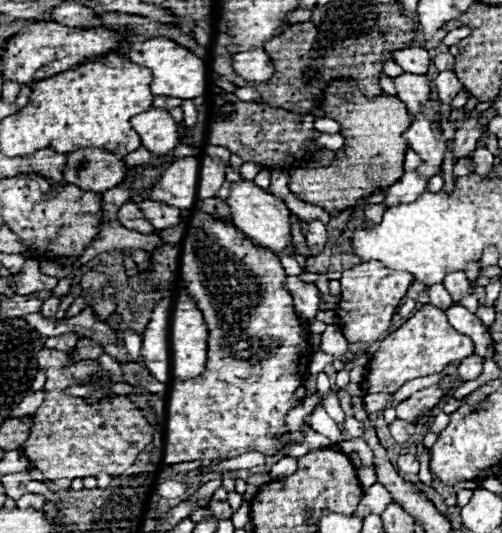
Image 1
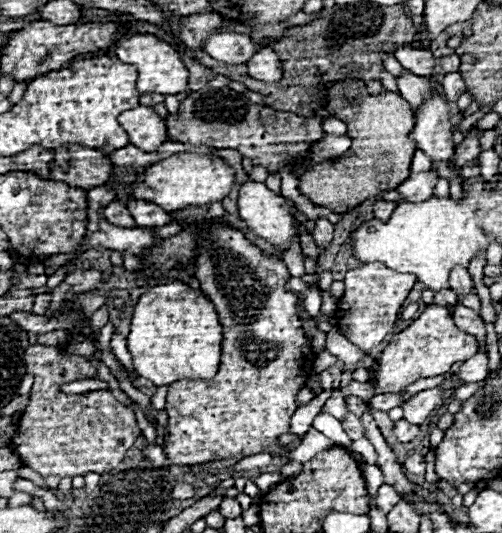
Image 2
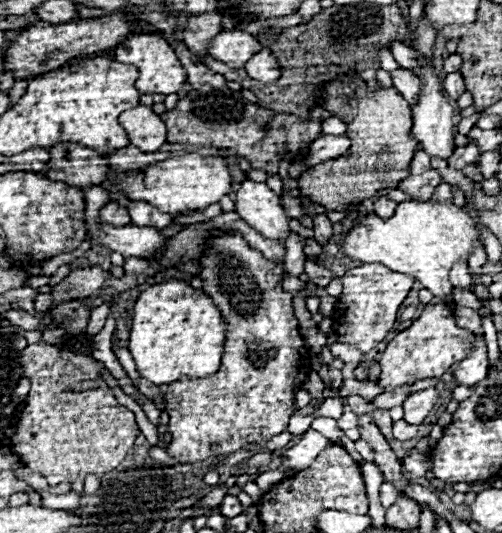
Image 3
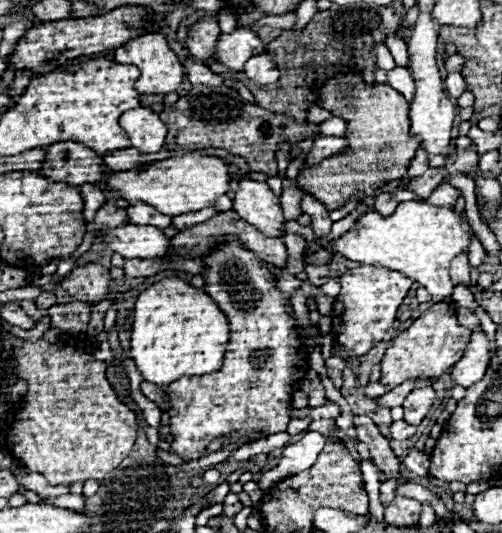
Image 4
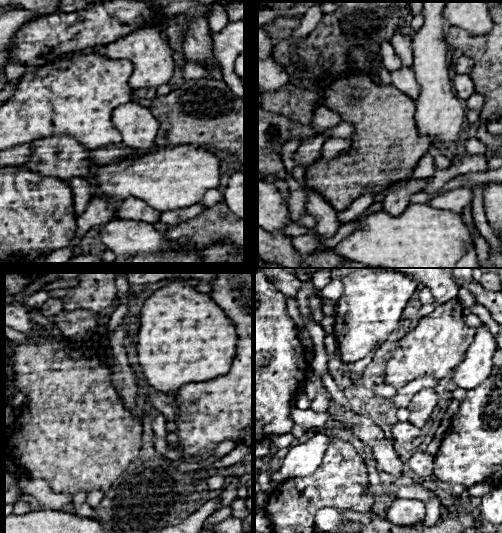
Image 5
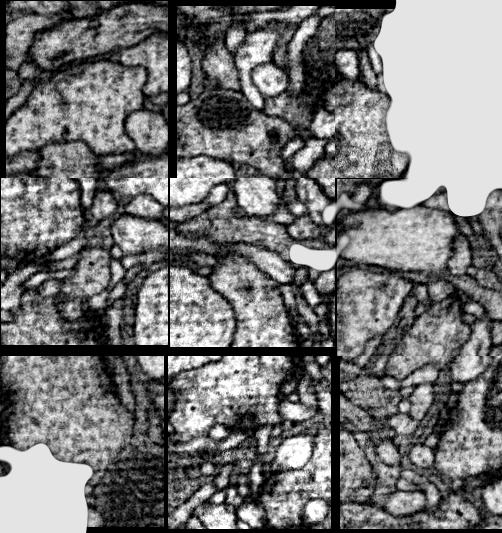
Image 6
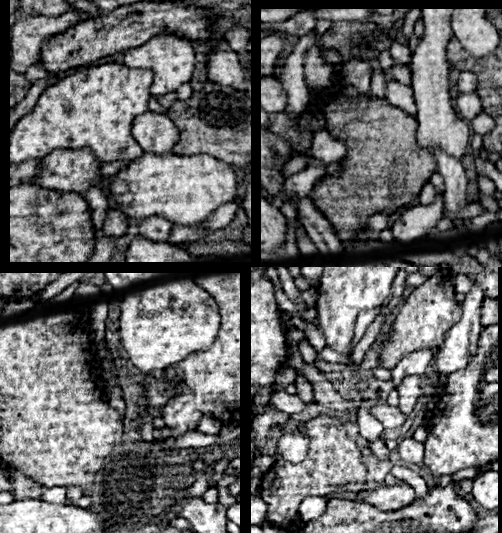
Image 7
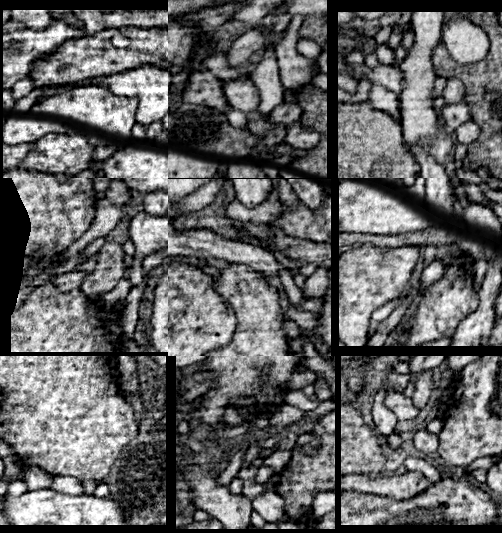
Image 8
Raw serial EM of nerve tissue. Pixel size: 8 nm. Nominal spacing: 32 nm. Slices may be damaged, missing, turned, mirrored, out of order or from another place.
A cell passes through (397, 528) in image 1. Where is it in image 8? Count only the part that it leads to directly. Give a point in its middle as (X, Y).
(401, 487)

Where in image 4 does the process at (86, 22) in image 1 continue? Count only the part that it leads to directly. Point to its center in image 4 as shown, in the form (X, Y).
(52, 9)

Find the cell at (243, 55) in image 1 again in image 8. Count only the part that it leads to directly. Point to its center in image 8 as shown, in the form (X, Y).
(245, 95)

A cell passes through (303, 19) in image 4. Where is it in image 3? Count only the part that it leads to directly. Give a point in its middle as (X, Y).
(310, 8)

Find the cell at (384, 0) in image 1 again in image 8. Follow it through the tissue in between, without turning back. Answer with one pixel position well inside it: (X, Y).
(312, 1)

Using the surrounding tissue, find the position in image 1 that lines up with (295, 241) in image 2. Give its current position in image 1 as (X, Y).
(287, 239)

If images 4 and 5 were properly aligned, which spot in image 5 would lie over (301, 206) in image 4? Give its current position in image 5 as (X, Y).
(309, 208)

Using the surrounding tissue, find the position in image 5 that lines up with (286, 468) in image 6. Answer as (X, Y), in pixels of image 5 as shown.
(295, 475)

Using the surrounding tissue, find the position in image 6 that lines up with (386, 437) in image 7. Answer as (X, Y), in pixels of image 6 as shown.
(397, 442)

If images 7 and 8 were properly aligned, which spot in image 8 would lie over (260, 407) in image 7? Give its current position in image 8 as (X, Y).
(278, 406)

